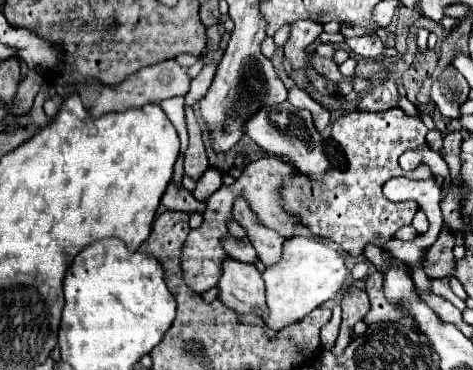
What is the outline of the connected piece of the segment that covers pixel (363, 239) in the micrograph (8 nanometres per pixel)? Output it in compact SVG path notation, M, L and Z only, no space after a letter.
M400 107L382 113L348 111L340 115L332 123L332 139L346 155L344 169L330 169L326 183L314 183L314 179L306 179L306 175L298 175L298 171L294 171L294 179L290 179L290 183L286 183L286 191L282 191L286 211L290 211L290 215L298 215L300 225L308 227L314 235L338 243L344 253L354 257L362 255L368 243L378 245L376 239L382 239L382 243L390 241L400 227L412 223L418 203L392 203L382 195L382 185L392 177L428 179L432 175L424 163L414 171L404 171L398 165L398 157L404 151L418 149L426 143L426 133L428 129L422 119L406 115Z

